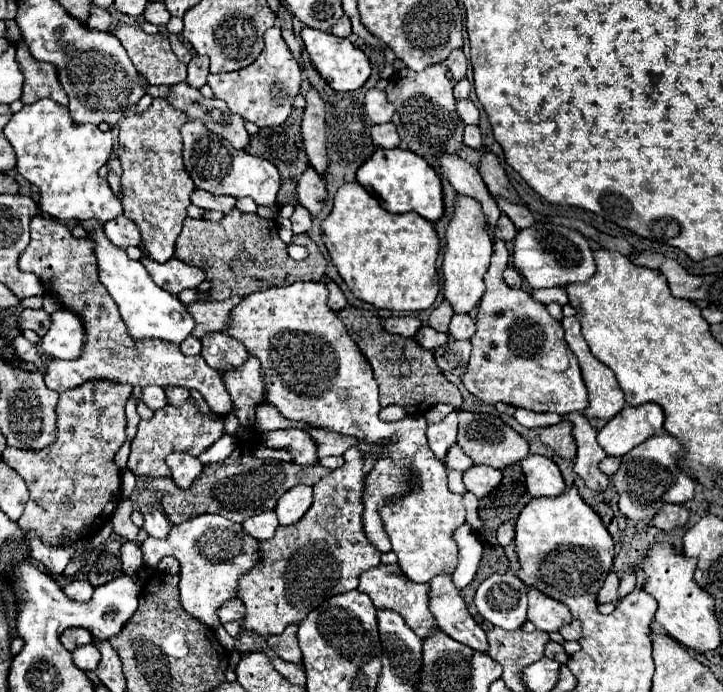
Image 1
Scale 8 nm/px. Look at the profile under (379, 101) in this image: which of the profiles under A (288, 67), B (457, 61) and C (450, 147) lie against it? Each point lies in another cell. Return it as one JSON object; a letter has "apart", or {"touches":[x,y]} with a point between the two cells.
{"A":"apart","B":"apart","C":{"touches":[391,104]}}

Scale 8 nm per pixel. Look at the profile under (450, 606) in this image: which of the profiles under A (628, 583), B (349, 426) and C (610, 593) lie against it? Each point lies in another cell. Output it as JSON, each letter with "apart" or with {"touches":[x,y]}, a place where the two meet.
{"A":"apart","B":{"touches":[439,574]},"C":"apart"}

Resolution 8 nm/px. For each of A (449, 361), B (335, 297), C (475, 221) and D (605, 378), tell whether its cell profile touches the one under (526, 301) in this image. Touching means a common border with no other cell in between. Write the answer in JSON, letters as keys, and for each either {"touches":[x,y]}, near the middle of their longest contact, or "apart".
{"A":{"touches":[468,360]},"B":"apart","C":{"touches":[486,270]},"D":{"touches":[578,364]}}

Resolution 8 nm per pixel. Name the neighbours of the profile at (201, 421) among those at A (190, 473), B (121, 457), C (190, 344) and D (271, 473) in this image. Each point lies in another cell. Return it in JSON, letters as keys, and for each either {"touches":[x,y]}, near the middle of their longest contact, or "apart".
{"A":{"touches":[174,452]},"B":{"touches":[129,453]},"C":"apart","D":{"touches":[156,477]}}

